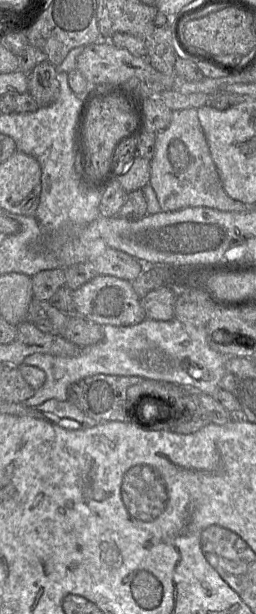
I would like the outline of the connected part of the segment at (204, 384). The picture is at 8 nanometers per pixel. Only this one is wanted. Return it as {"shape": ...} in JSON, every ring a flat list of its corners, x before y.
{"shape":[[145,319,131,326,104,325,102,326,102,331,103,337,99,342,87,347,79,347,80,351,76,356,57,357,42,353,34,353,27,356,23,364,35,366,43,370,46,374,46,380,42,387,36,390,34,395,22,404,29,407,36,407,51,399,66,401,67,390,71,384,97,374,137,376,154,381,176,384,180,387,194,387,216,399,217,393,221,389,220,381,225,375,227,357,216,352,209,346,206,338,206,327,195,327,190,324,184,324,176,319,170,321]]}

